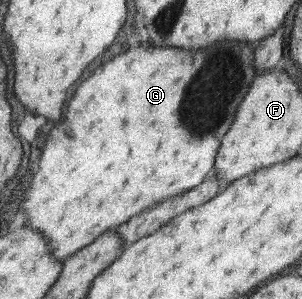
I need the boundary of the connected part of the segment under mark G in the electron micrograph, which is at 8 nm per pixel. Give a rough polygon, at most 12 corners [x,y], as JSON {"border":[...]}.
{"border":[[135,48],[23,196],[66,260],[198,187],[255,48]]}

